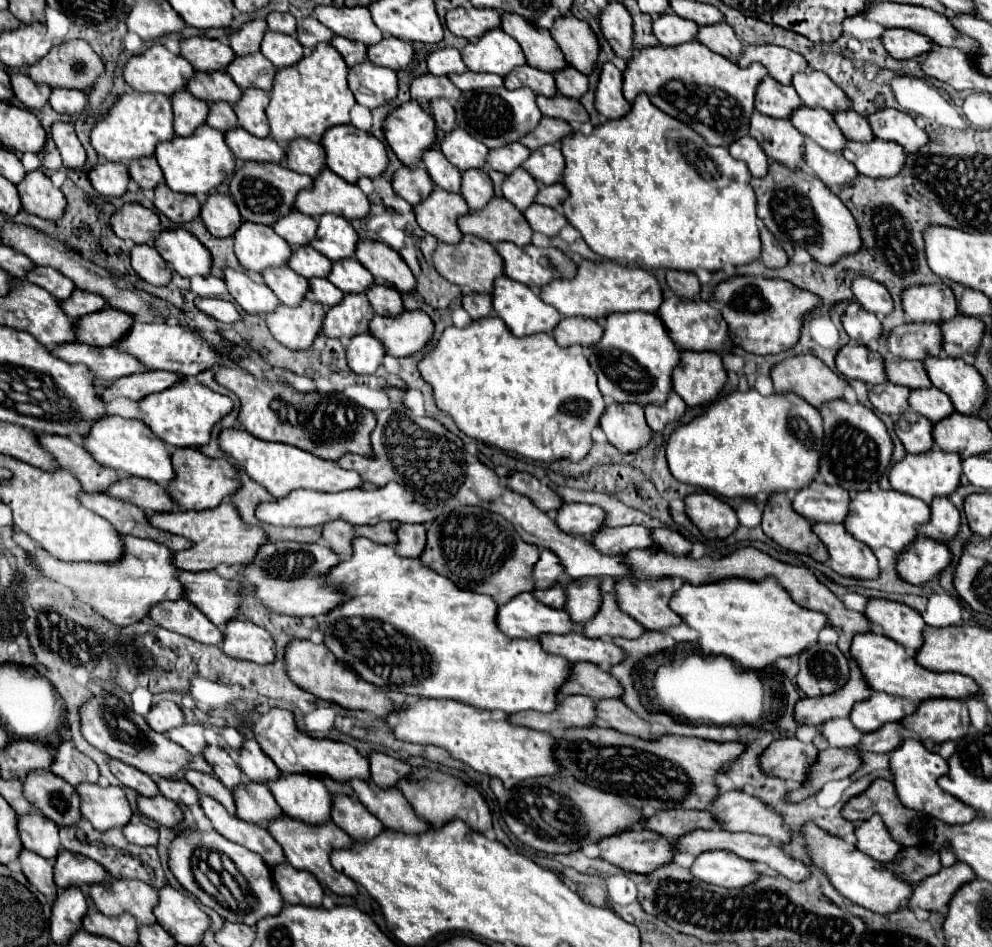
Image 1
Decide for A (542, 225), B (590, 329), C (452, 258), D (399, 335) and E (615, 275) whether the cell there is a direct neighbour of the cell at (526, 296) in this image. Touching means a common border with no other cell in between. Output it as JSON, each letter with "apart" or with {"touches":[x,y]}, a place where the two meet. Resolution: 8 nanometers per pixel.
{"A":"apart","B":{"touches":[556,325]},"C":{"touches":[494,281]},"D":"apart","E":{"touches":[549,304]}}

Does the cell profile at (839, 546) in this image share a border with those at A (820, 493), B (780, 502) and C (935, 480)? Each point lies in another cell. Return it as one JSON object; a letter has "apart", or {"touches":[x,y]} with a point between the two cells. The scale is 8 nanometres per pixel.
{"A":{"touches":[827,522]},"B":{"touches":[820,540]},"C":"apart"}

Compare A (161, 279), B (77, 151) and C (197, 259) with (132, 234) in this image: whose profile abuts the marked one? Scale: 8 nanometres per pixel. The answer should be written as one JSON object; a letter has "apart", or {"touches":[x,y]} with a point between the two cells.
{"A":{"touches":[142,243]},"B":"apart","C":{"touches":[156,237]}}

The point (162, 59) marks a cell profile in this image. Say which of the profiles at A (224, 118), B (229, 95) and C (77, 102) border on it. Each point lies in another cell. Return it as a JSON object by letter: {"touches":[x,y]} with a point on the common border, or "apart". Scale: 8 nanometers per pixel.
{"A":"apart","B":{"touches":[190,79]},"C":"apart"}

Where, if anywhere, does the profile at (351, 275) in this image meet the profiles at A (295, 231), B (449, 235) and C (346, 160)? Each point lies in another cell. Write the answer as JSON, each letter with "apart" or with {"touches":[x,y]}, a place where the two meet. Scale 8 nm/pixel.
{"A":"apart","B":"apart","C":"apart"}

